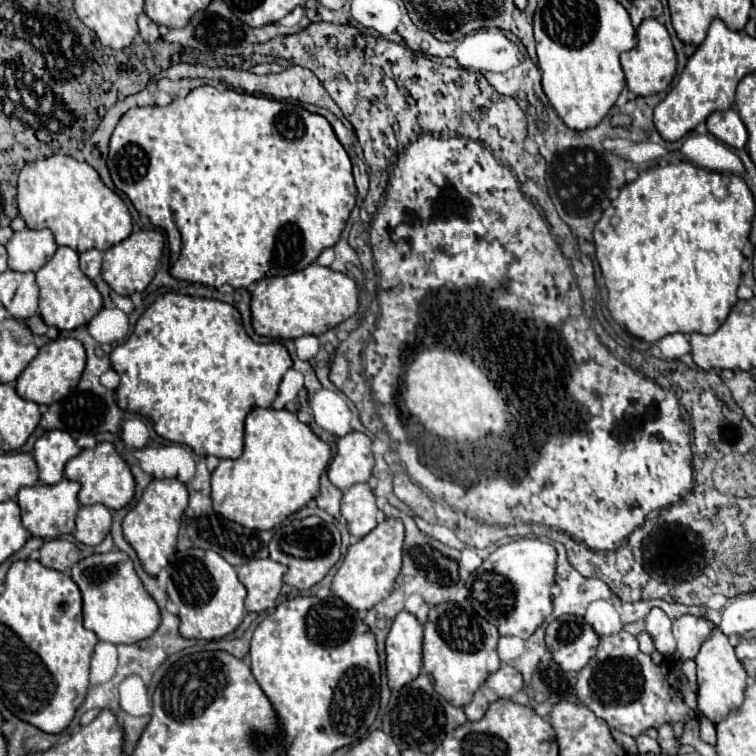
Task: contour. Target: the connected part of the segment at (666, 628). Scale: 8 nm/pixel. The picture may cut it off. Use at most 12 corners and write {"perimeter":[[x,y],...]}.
{"perimeter":[[661,608],[647,618],[647,634],[657,650],[675,652],[671,620]]}

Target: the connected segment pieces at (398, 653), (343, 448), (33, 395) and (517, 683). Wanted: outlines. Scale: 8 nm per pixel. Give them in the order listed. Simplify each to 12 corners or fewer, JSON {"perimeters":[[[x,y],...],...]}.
{"perimeters":[[[399,612],[387,636],[393,690],[421,670],[423,628]],[[349,432],[337,440],[327,474],[339,490],[367,482],[371,438]],[[75,338],[45,344],[15,382],[21,398],[53,404],[85,368]],[[503,664],[485,684],[511,698],[523,688],[523,676]]]}

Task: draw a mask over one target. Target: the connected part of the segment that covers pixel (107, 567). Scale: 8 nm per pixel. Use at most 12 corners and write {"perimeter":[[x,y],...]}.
{"perimeter":[[125,552],[71,568],[85,628],[135,644],[161,624]]}

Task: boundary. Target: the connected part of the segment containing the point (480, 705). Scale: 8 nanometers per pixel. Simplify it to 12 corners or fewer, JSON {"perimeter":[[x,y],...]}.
{"perimeter":[[481,690],[463,710],[469,720],[481,720],[489,708]]}

